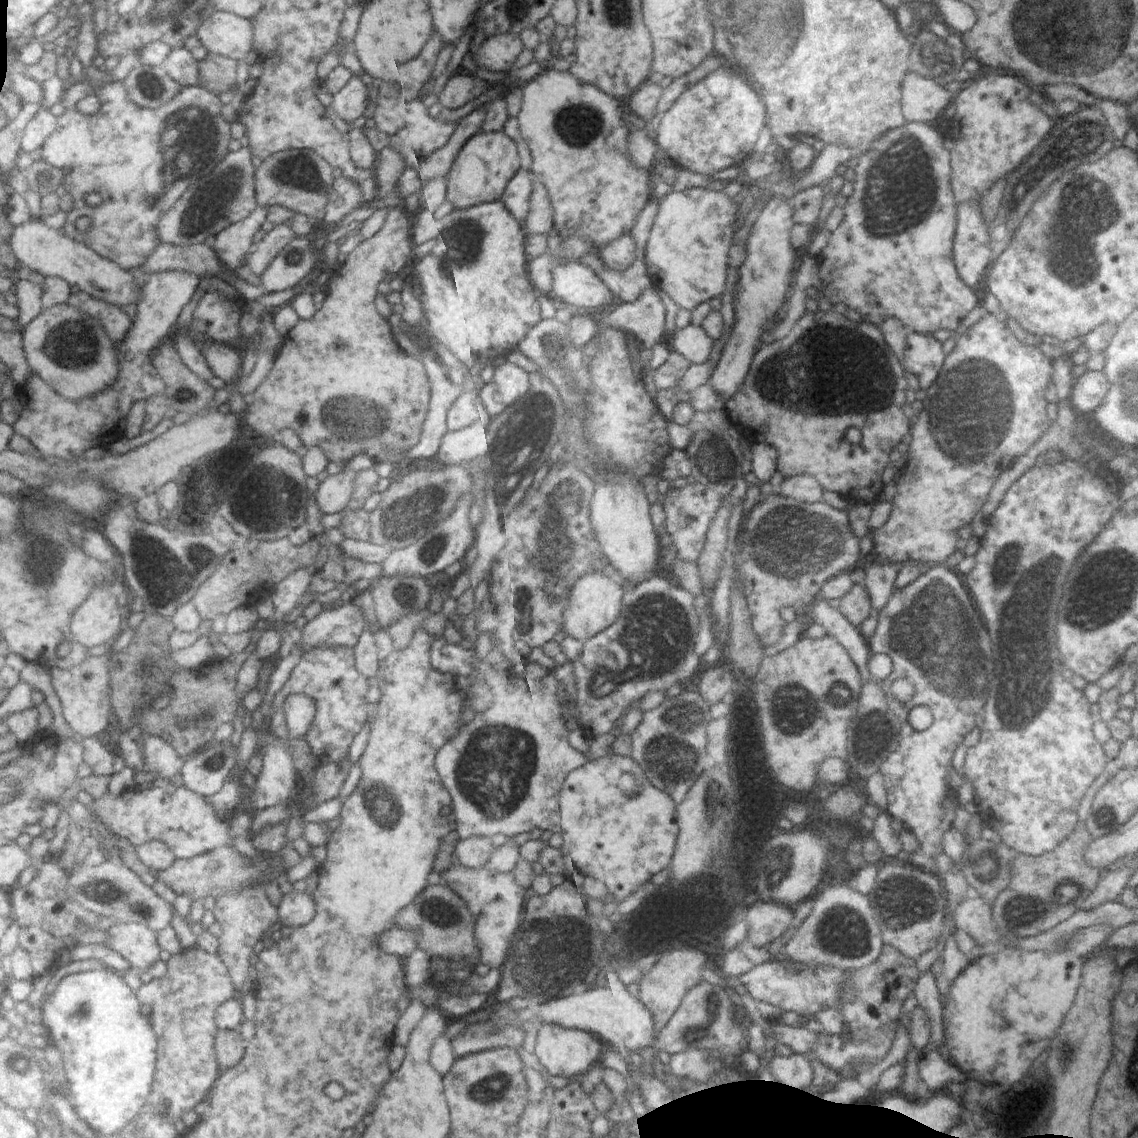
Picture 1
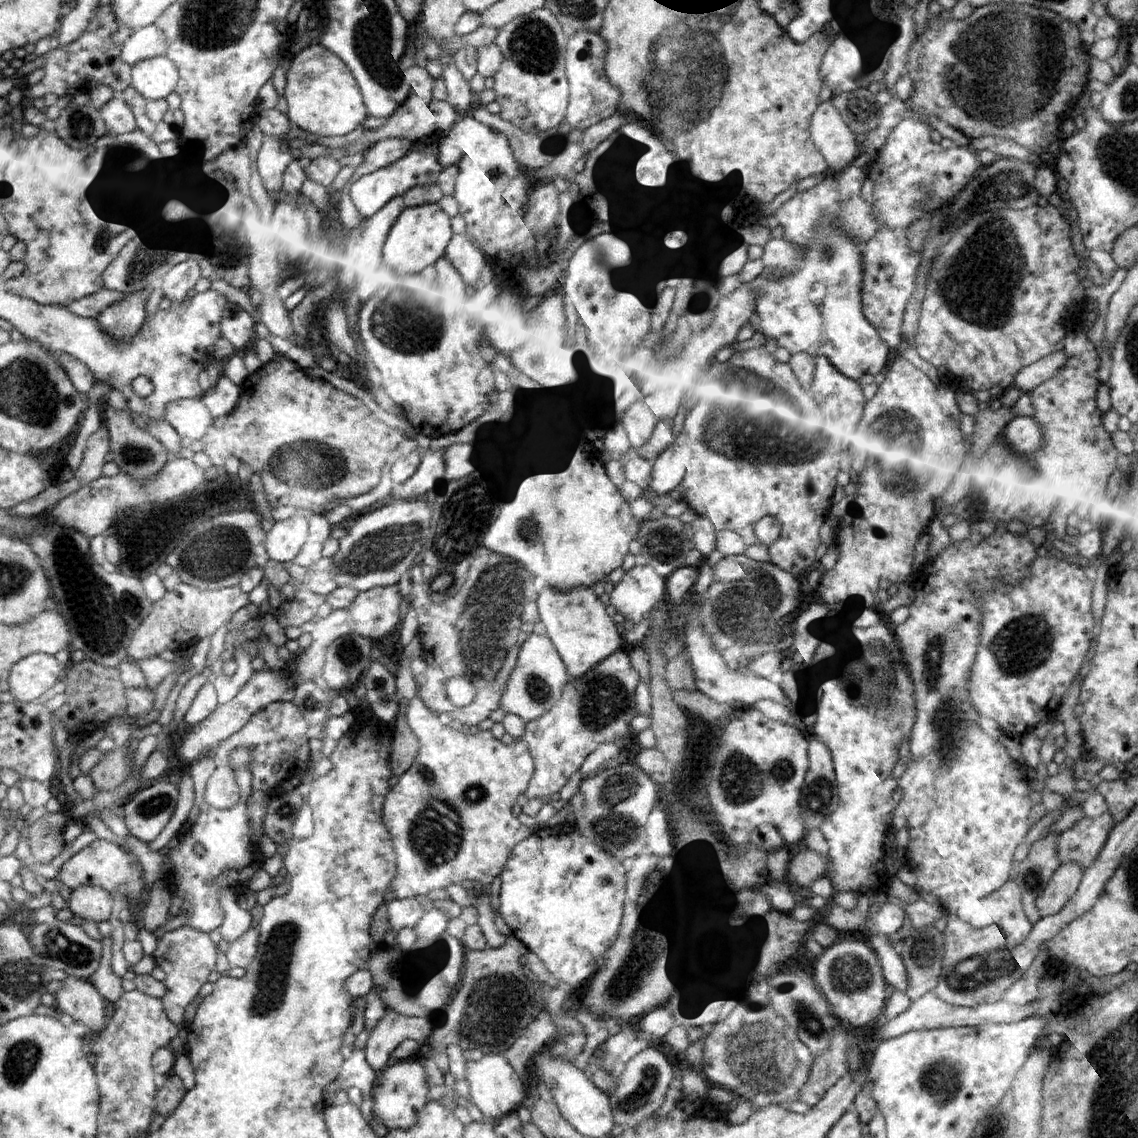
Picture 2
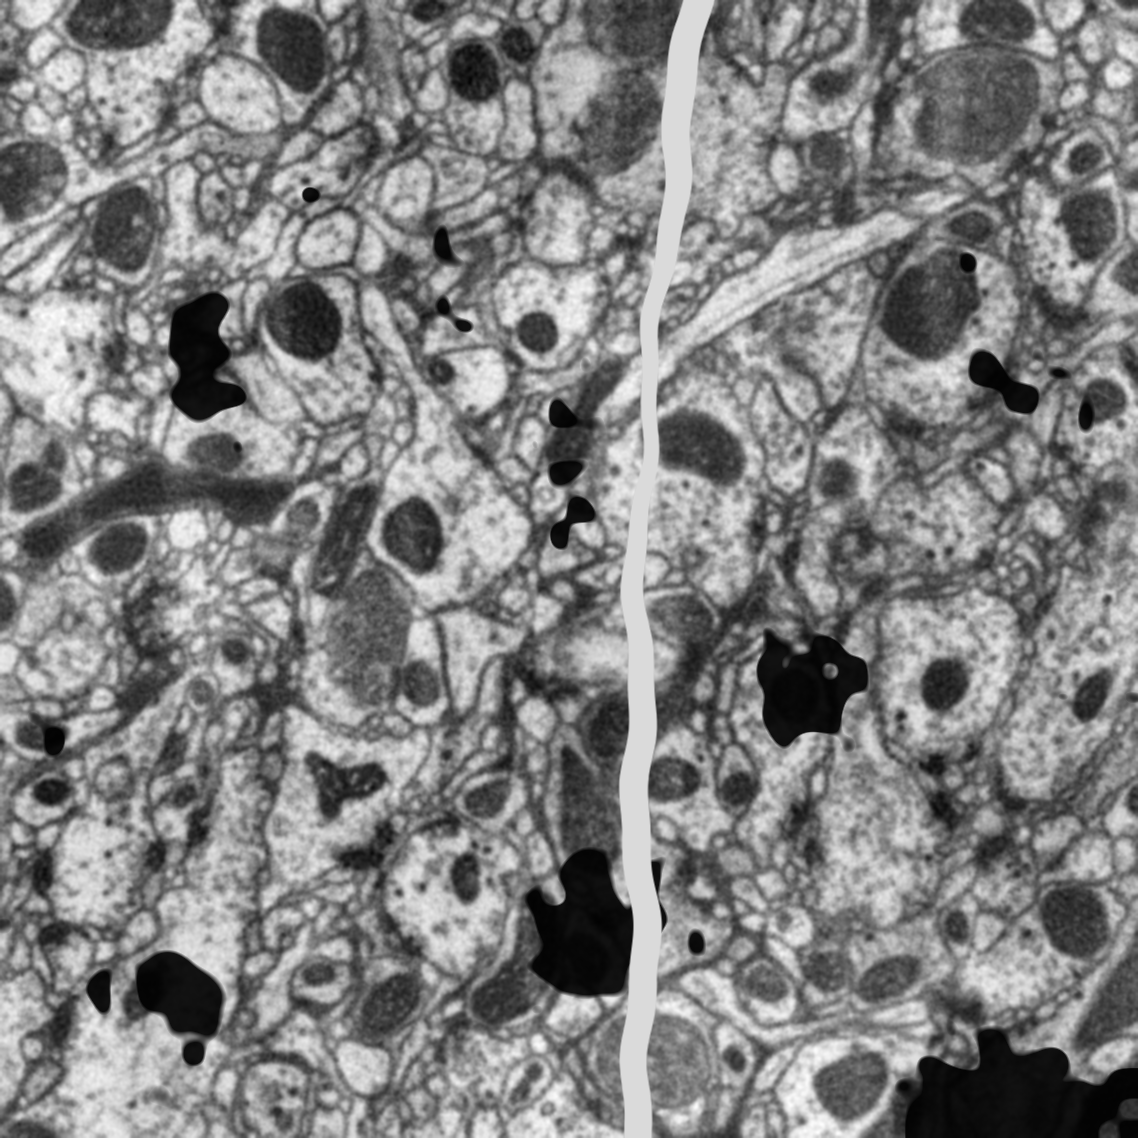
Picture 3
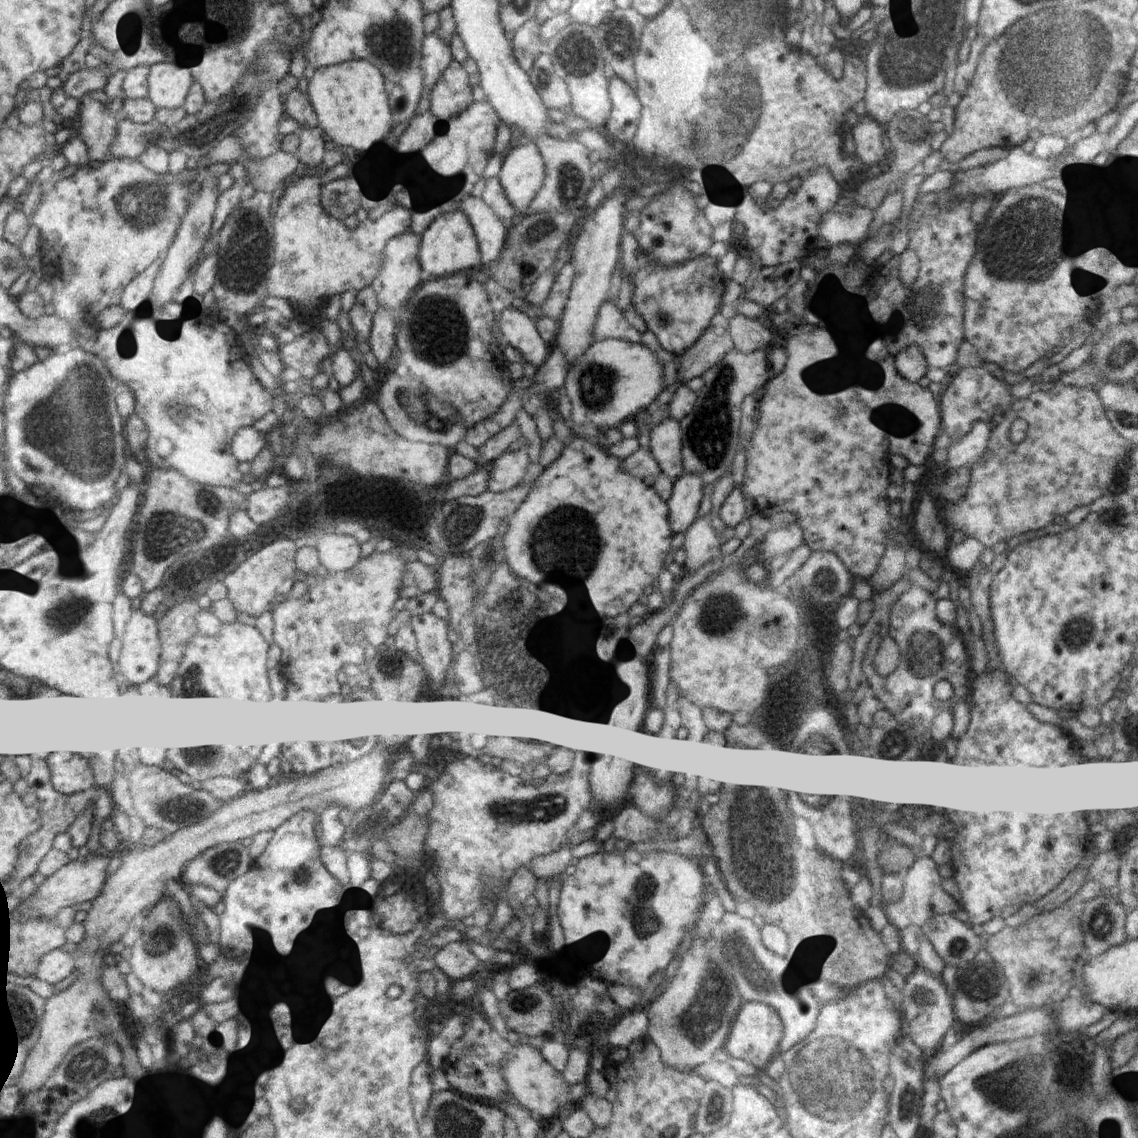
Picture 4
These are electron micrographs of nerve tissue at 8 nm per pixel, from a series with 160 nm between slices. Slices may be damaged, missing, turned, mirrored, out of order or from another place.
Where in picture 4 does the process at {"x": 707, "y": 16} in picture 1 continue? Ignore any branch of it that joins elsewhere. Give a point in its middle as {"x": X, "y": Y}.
{"x": 624, "y": 121}

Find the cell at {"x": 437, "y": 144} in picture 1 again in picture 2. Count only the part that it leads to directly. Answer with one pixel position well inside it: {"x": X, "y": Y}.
{"x": 374, "y": 192}

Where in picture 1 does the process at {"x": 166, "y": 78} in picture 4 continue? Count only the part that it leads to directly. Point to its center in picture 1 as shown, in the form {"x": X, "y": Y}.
{"x": 224, "y": 33}

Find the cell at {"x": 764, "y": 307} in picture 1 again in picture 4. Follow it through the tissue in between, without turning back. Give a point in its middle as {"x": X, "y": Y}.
{"x": 684, "y": 504}

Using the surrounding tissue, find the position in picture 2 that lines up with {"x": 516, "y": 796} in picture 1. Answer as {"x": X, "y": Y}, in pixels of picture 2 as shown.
{"x": 459, "y": 850}

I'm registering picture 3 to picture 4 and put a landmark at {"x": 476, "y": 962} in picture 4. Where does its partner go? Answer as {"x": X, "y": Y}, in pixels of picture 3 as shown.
{"x": 292, "y": 927}

